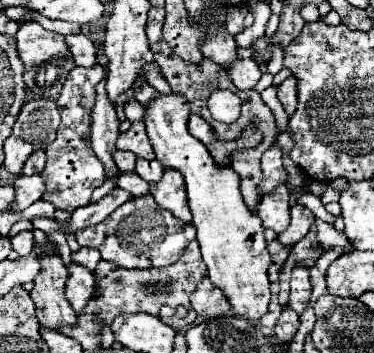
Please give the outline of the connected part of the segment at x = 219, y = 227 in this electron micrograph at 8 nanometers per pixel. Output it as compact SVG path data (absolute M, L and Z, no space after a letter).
M174 93L160 95L148 105L144 125L160 165L180 171L186 181L188 205L194 217L192 223L196 227L202 259L208 267L208 279L224 291L234 313L258 323L264 313L268 313L270 303L270 281L266 275L270 253L266 251L262 221L256 213L248 213L248 207L242 201L240 177L236 177L236 171L230 165L220 167L214 163L206 145L188 133L188 117L190 107L184 97Z

